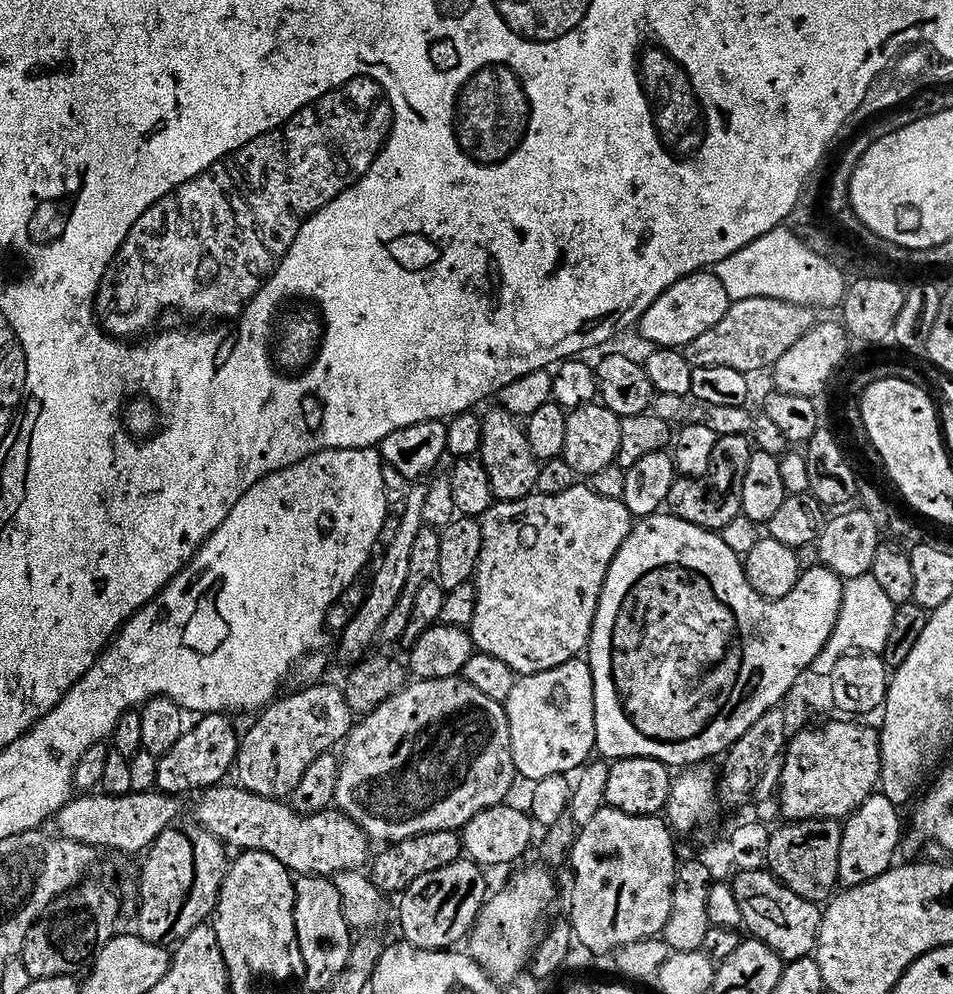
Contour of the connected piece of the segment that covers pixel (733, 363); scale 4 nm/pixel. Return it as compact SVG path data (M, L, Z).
M750 298L748 301L733 303L728 313L722 318L722 322L718 322L714 330L702 334L702 338L686 345L682 350L682 355L684 361L691 364L693 368L726 366L745 374L751 374L751 372L760 372L763 368L771 369L794 346L796 336L800 336L800 328L796 328L796 305L791 305L790 302L775 301L774 298Z

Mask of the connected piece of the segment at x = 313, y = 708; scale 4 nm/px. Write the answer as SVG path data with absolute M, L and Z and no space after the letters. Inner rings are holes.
M323 682L297 693L288 698L281 697L257 712L245 713L237 719L241 739L234 776L243 789L254 795L281 799L284 791L292 793L306 767L304 748L310 754L316 754L322 749L331 749L336 742L336 729L343 724L346 715L341 685Z

